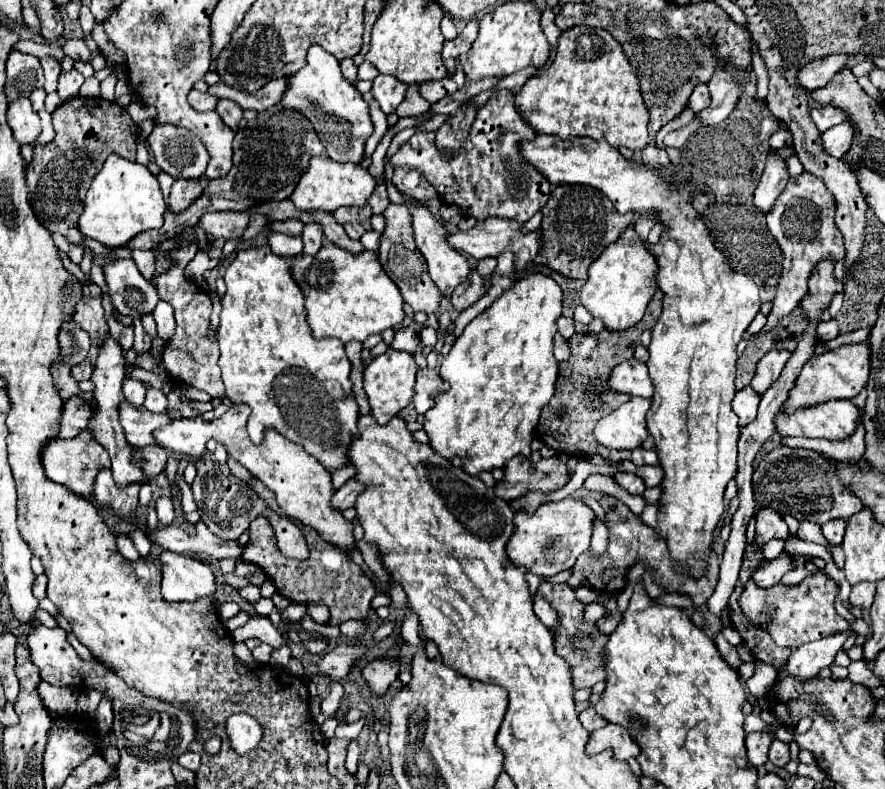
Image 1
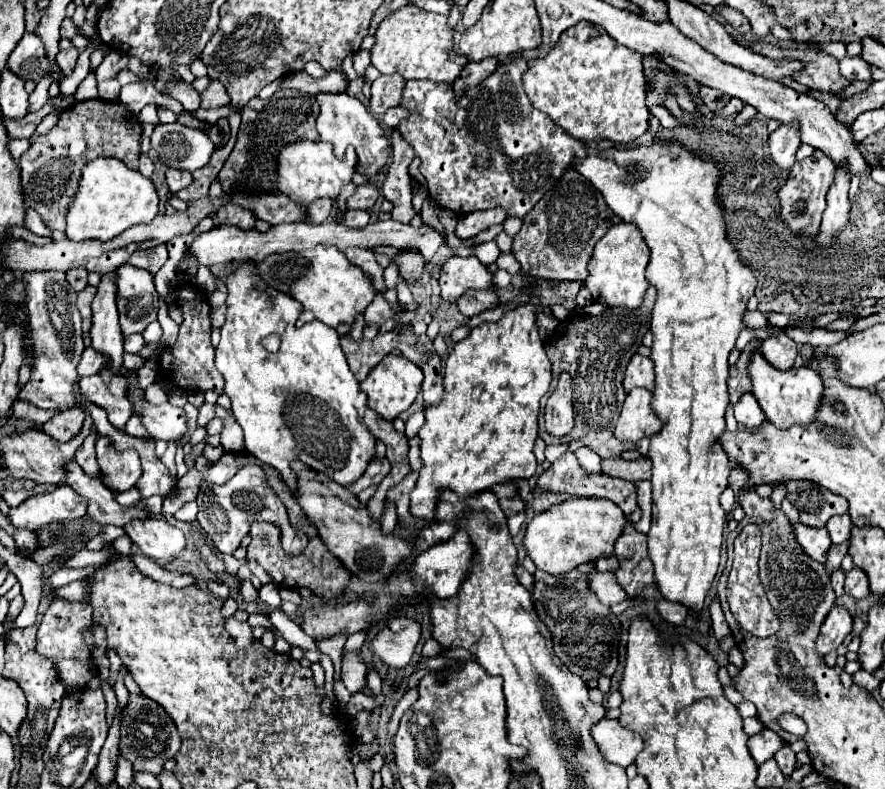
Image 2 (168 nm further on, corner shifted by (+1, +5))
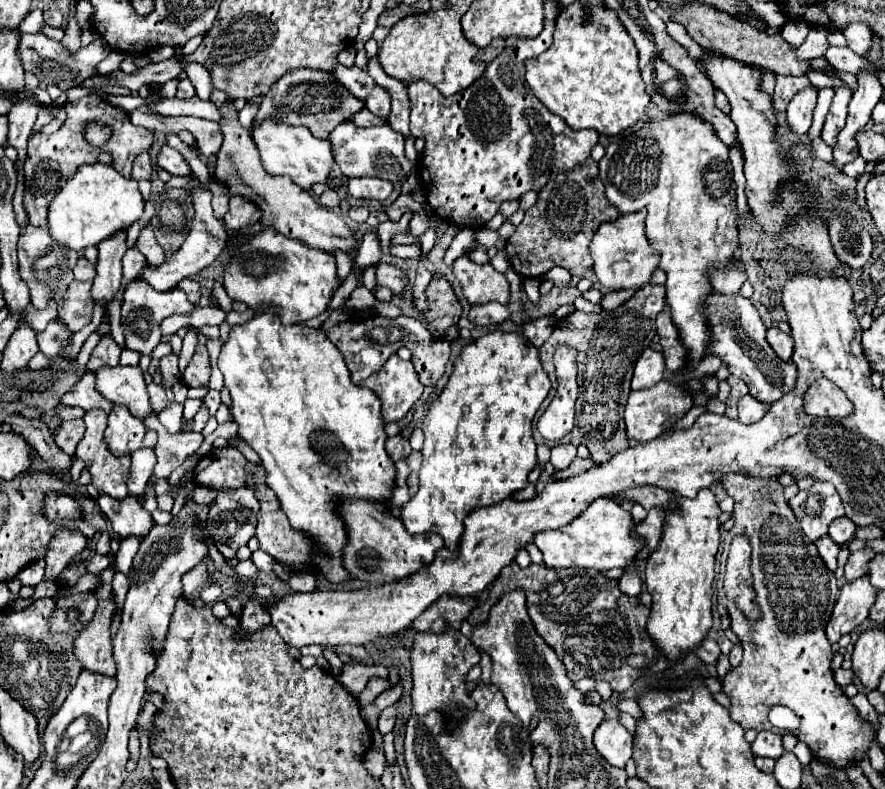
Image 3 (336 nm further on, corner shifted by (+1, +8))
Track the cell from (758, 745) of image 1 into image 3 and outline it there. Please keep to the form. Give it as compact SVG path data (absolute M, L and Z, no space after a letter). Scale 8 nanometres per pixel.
M758 732L756 740L752 742L752 752L756 756L768 756L768 758L778 760L784 754L782 738L774 732Z

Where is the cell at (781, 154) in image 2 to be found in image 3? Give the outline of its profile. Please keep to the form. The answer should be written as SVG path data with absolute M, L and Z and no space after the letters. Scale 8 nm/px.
M806 86L788 104L786 116L788 116L790 128L798 136L802 136L804 132L808 132L808 128L812 124L812 112L814 112L814 106L816 106L816 98L818 98L818 88Z

